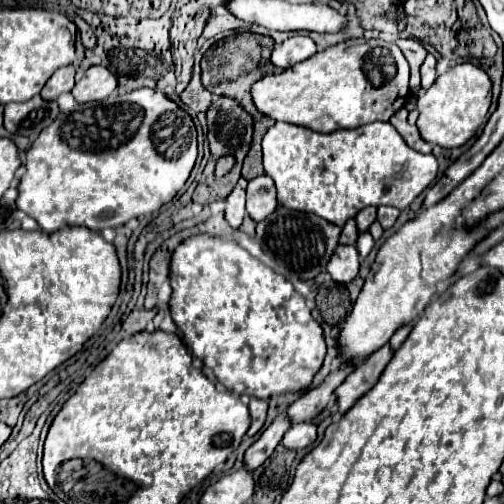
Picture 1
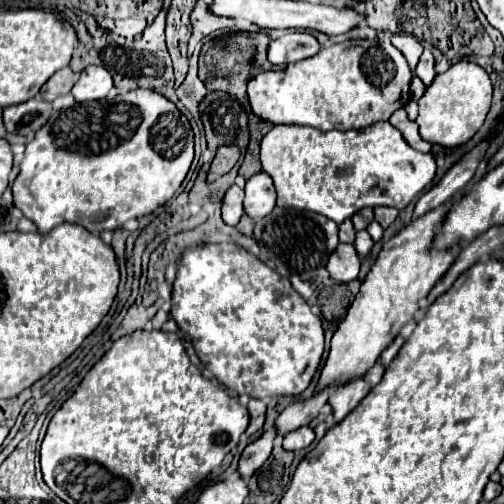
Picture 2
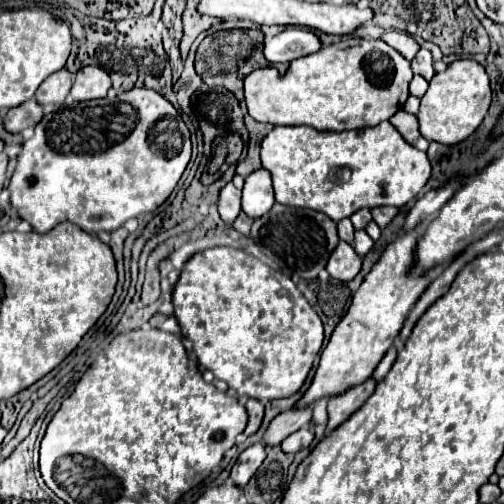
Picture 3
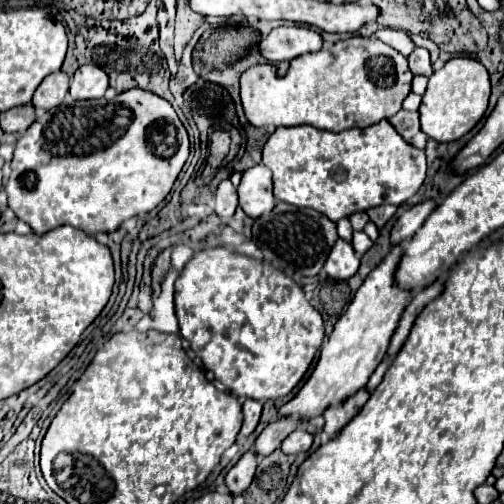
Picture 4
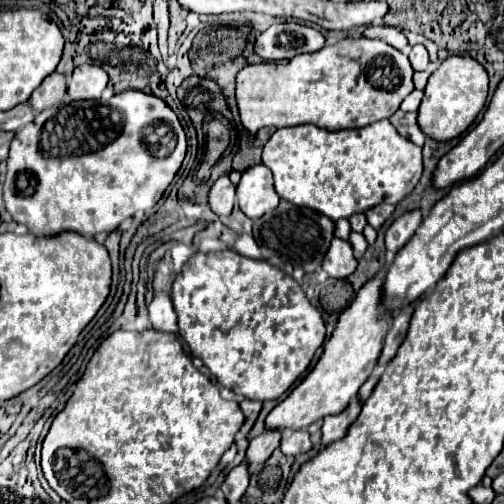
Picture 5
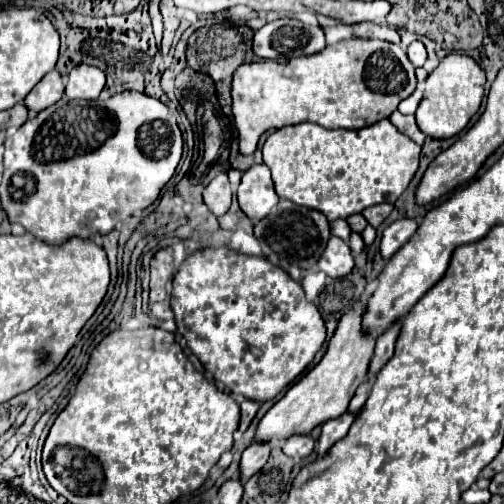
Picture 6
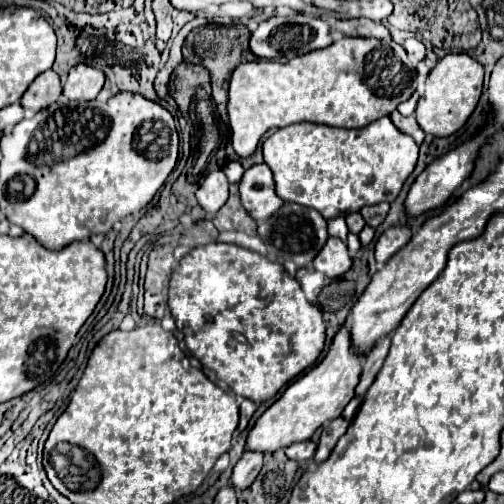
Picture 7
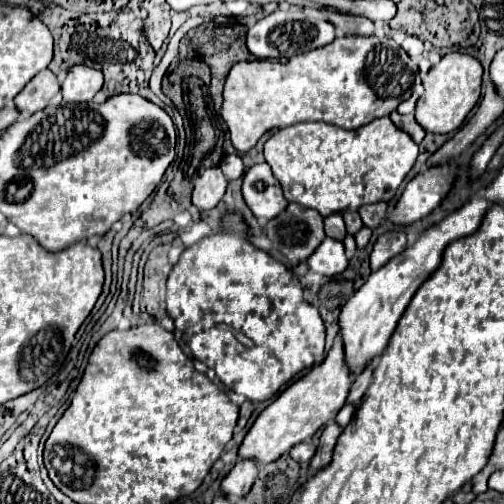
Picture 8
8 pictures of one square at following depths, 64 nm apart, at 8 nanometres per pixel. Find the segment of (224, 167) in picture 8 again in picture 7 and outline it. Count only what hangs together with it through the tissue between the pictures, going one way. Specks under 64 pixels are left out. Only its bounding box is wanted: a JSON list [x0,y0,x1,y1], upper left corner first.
[224,160,244,184]

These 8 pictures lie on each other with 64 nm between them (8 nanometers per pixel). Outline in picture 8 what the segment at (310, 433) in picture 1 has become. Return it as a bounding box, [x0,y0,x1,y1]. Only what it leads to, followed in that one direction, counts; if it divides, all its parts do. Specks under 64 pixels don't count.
[290,442,316,462]

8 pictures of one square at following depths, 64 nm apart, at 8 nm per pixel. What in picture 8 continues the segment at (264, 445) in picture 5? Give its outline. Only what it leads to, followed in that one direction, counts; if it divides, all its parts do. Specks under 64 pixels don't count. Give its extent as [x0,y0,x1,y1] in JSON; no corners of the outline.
[220,460,258,500]

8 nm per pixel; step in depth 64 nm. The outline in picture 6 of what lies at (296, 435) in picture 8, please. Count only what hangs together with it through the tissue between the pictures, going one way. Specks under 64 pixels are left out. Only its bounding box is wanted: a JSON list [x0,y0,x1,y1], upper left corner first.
[254,296,374,444]

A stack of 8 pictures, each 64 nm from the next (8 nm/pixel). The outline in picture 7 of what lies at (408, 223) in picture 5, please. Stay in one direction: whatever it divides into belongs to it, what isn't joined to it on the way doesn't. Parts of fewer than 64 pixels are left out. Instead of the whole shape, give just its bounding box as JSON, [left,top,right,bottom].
[374,226,412,268]

